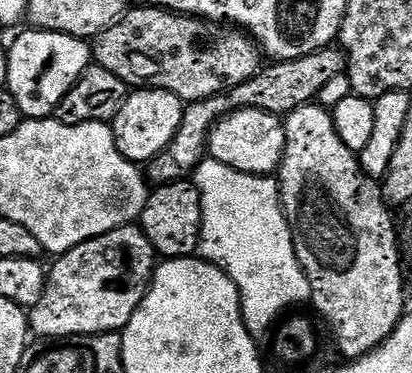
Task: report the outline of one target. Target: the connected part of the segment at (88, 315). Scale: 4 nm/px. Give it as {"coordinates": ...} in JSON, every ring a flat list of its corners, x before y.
{"coordinates":[[140,225,121,226,104,234,102,238,92,238,75,248,71,248,65,255,58,257,57,262,47,274,47,285,43,296,32,307,28,315,29,329,41,340,68,340,80,338,86,334,111,334,124,331,131,320,131,316,139,308,139,304,149,291,153,283,153,272,159,265,159,255,153,249,151,240,141,231]]}

